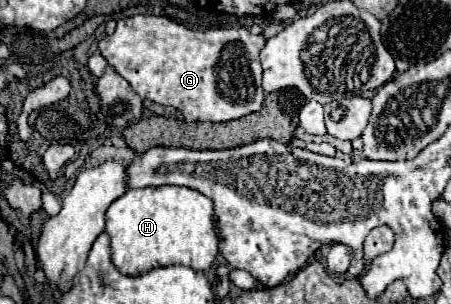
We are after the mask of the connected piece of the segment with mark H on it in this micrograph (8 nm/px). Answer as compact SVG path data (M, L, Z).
M188 187L128 189L108 207L106 233L112 241L112 261L126 275L140 275L166 265L186 265L194 271L206 271L218 255L212 201Z

